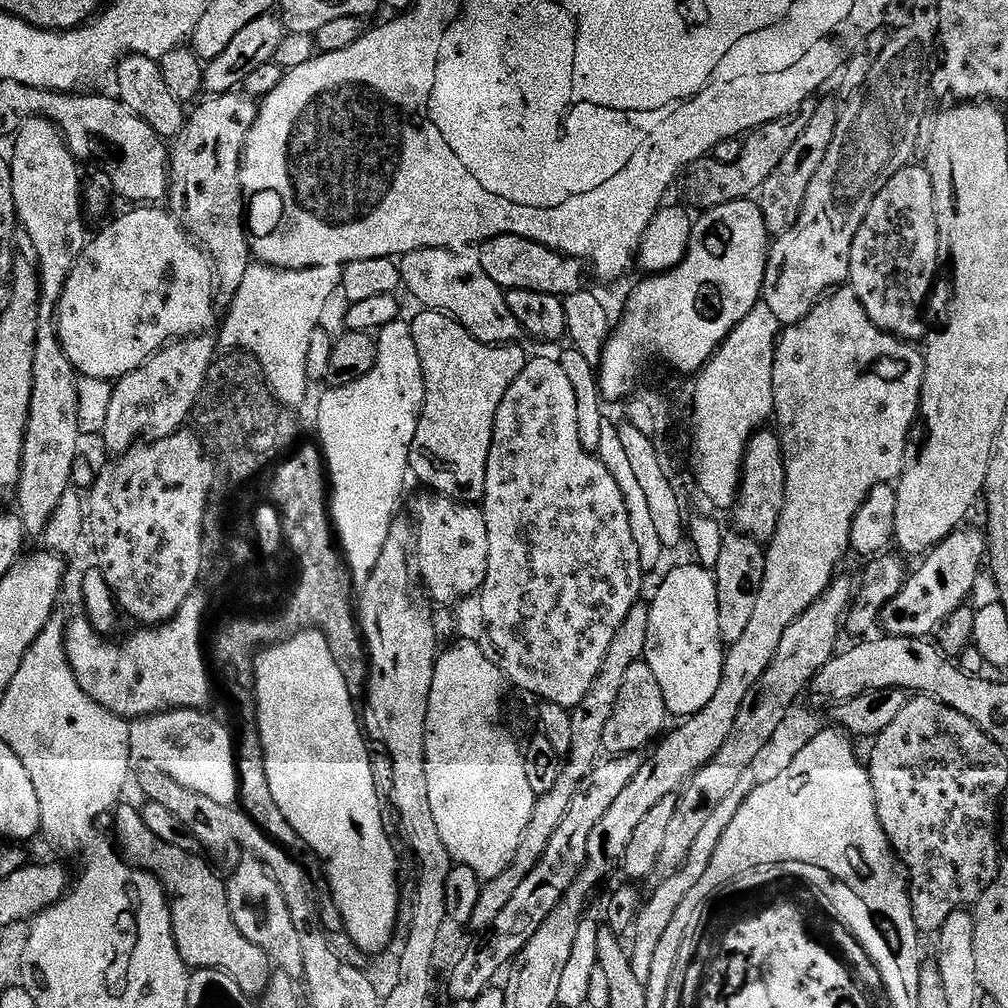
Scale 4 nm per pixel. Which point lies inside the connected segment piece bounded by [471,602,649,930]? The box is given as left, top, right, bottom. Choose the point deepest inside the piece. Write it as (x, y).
(588, 720)

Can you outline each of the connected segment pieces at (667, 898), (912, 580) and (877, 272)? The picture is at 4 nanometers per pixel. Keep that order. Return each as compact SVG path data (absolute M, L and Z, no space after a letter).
M749 770L742 774L735 787L731 789L730 794L715 807L714 814L707 819L707 823L704 824L698 838L694 841L694 846L690 848L685 864L668 881L655 885L654 892L656 893L649 900L647 897L643 901L634 923L636 941L633 942L632 946L630 944L630 957L634 975L640 983L647 985L650 978L650 965L654 959L654 950L658 950L659 943L662 942L662 934L667 930L669 920L674 918L678 906L682 906L682 898L686 898L686 894L696 885L698 878L702 878L702 874L706 874L706 870L714 858L714 850L718 850L718 842L722 838L722 834L725 833L726 828L733 821L734 814L738 814L738 810L746 802L746 798L756 789L758 777L754 773L755 771Z
M966 529L952 532L927 553L921 566L904 581L899 594L882 610L879 625L887 635L916 639L931 637L945 620L965 605L987 557L987 535L981 529Z
M914 167L898 170L874 198L850 250L848 279L874 326L901 340L920 342L926 336L924 303L932 292L942 249L932 179L927 167Z

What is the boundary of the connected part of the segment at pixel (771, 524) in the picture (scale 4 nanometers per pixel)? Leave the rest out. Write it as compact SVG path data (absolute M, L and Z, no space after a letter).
M759 430L749 438L744 454L744 463L740 472L740 487L730 516L735 531L749 536L752 540L767 542L776 532L778 518L782 512L786 470L784 469L784 451L780 446L780 437L775 431Z

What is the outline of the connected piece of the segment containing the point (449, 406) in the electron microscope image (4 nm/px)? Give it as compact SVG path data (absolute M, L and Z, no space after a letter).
M420 310L416 317L411 317L410 323L424 375L424 408L408 455L411 475L416 475L425 489L459 500L461 504L479 505L486 490L486 466L490 458L494 418L502 398L506 398L506 390L510 390L514 378L522 374L526 355L516 342L499 346L478 342L446 312Z

